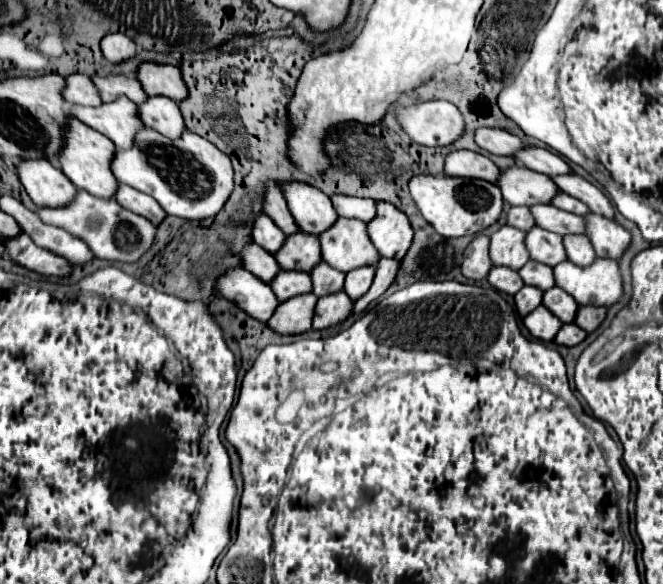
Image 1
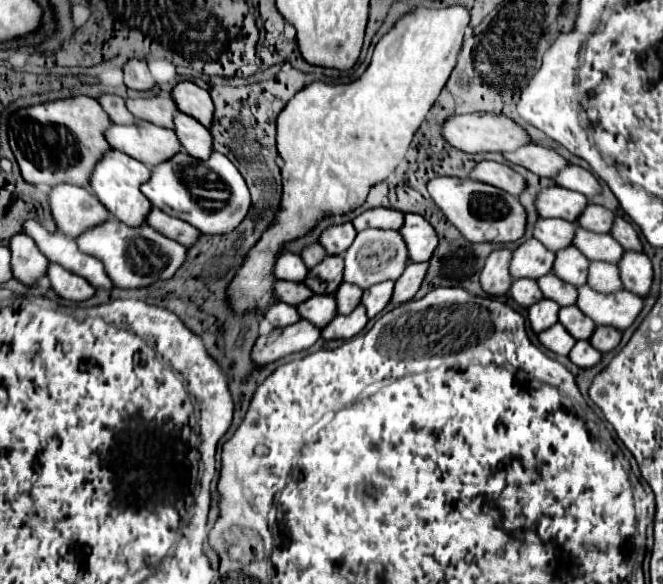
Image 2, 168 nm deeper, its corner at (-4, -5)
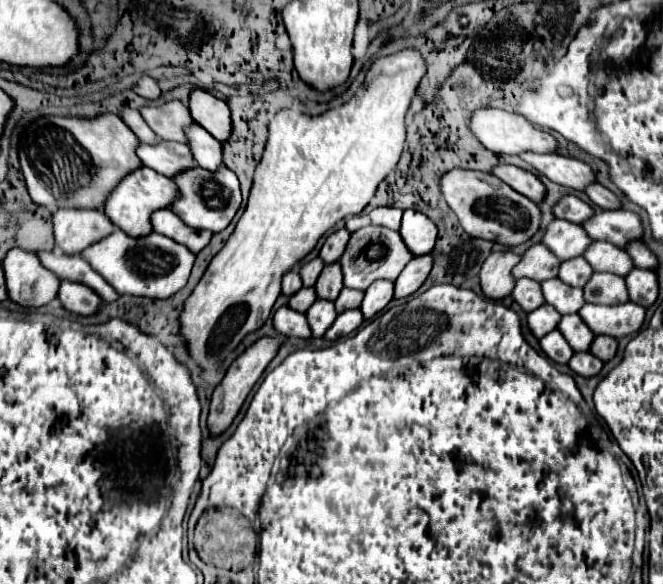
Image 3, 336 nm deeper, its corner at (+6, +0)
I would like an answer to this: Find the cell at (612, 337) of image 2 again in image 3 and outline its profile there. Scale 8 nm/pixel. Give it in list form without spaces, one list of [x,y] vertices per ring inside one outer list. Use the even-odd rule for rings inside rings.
[[[600,334],[600,336],[594,338],[594,342],[592,342],[592,346],[590,346],[590,352],[592,352],[594,356],[598,356],[602,362],[606,362],[606,360],[610,360],[610,358],[616,354],[616,348],[618,348],[616,338]]]

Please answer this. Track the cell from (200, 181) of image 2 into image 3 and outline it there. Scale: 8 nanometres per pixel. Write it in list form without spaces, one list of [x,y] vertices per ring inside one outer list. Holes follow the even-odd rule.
[[[200,166],[184,170],[172,178],[178,186],[178,198],[168,206],[184,224],[194,226],[198,230],[212,230],[212,232],[222,232],[232,218],[236,216],[240,204],[242,204],[242,194],[240,194],[240,182],[232,170],[226,166],[220,166],[216,172],[212,170],[202,170]]]

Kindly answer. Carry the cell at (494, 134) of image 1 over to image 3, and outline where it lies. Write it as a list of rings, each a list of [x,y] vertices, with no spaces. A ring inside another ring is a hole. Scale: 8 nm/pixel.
[[[524,152],[518,156],[556,184],[574,190],[584,190],[590,182],[594,182],[594,172],[590,170],[590,166],[576,158],[560,154],[536,154],[536,152]]]

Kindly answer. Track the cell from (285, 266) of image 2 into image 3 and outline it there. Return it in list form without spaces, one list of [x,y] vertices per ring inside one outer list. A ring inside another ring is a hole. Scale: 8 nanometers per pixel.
[[[288,270],[288,274],[284,274],[284,278],[282,278],[282,294],[292,296],[300,288],[302,288],[300,274],[296,270]]]

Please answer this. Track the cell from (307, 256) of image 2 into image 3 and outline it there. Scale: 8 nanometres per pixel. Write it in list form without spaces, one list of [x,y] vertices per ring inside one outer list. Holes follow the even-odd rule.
[[[314,258],[314,260],[306,262],[306,264],[300,268],[300,276],[302,276],[304,286],[314,286],[314,282],[316,282],[318,274],[322,272],[322,268],[324,268],[324,262],[322,262],[320,258]]]

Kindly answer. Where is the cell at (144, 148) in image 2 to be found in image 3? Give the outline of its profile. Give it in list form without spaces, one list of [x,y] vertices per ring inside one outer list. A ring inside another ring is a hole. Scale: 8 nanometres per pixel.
[[[160,140],[156,144],[140,142],[136,148],[136,156],[144,166],[168,178],[172,178],[180,170],[188,170],[196,166],[196,160],[192,158],[190,148],[180,142],[168,142],[168,140]]]

